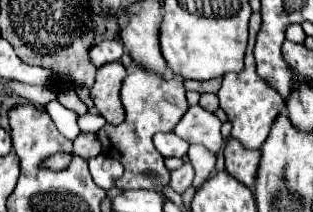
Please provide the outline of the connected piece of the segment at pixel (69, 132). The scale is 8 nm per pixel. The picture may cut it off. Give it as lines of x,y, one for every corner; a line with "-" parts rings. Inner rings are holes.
57,99
49,101
49,103
45,105
45,111
51,115
53,123
57,125
57,129
59,129
67,139
73,141
73,139
81,133
79,127
77,127
77,113
71,111
71,109
67,109
67,107
63,107

